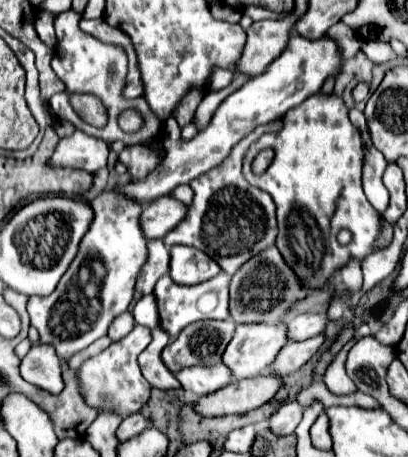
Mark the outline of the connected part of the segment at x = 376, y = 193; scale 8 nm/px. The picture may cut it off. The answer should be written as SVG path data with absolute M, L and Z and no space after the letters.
M367 133L361 135L365 145L365 165L363 165L363 189L371 205L375 205L377 211L385 211L389 205L389 191L383 185L383 173L387 167L385 157L373 147L371 137Z

